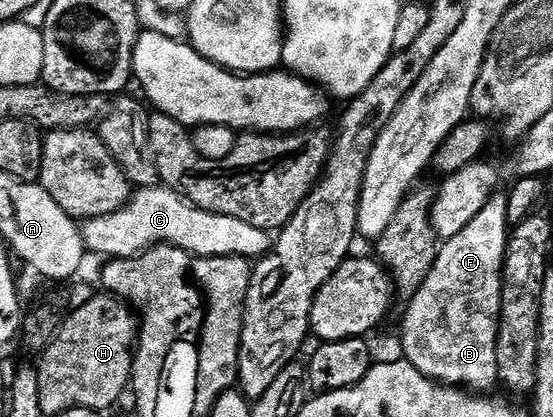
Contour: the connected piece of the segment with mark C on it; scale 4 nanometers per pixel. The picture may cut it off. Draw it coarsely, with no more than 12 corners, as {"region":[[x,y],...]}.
{"region":[[136,188],[82,222],[86,252],[138,257],[172,245],[262,259],[268,230],[198,209],[176,190]]}

